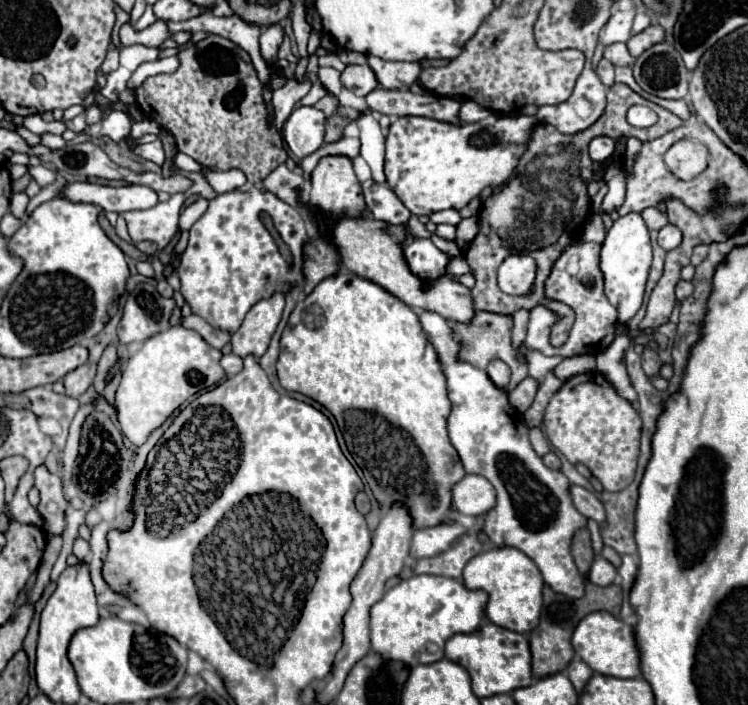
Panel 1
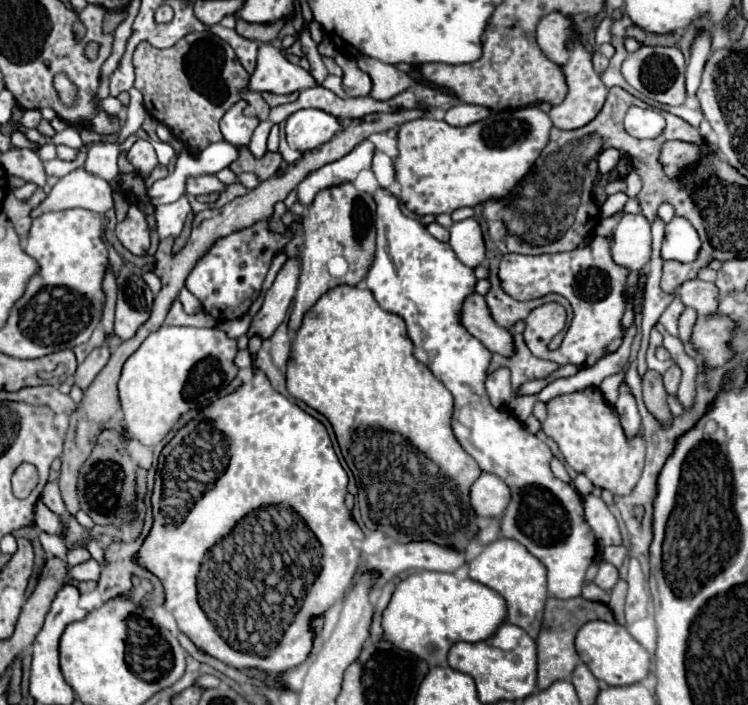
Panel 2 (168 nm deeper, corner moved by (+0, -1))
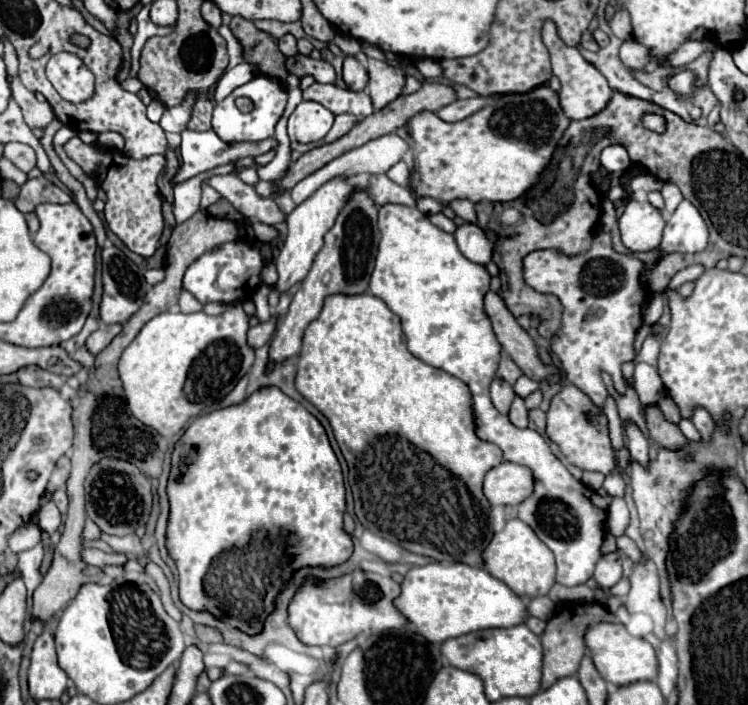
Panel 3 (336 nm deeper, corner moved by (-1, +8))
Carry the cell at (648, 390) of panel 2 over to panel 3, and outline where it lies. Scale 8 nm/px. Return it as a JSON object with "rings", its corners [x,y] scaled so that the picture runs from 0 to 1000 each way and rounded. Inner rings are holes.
{"rings":[[[877,573],[864,576],[864,601],[869,610],[869,624],[874,630],[882,630],[890,635],[909,635],[917,630],[917,621],[909,613],[909,607],[893,599]]]}

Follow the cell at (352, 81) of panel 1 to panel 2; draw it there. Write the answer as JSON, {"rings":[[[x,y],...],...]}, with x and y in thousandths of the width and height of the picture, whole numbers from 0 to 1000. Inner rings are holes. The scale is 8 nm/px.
{"rings":[[[453,78],[448,81],[451,92],[459,98],[459,126],[467,138],[485,138],[496,129],[496,112],[491,104],[485,104],[472,81]]]}

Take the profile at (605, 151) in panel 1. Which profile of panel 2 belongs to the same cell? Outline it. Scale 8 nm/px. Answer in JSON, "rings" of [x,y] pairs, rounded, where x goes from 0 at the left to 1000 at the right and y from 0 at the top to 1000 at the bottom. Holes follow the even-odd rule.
{"rings":[[[809,211],[809,214],[803,214],[801,217],[801,226],[798,226],[801,228],[801,243],[803,245],[820,243],[828,226],[830,226],[830,217],[825,211]]]}

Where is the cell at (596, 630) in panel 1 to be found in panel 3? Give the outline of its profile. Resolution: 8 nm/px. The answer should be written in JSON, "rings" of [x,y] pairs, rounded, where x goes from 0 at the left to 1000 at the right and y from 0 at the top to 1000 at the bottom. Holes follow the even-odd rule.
{"rings":[[[818,882],[794,885],[783,894],[781,911],[791,928],[794,945],[802,953],[802,959],[821,973],[834,973],[853,965],[874,965],[880,956],[880,936],[874,919],[861,905],[842,902],[834,885],[818,885]]]}

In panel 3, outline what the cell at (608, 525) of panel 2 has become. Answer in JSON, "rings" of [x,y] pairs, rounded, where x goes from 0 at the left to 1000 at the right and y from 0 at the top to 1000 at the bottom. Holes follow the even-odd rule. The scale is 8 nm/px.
{"rings":[[[837,757],[824,760],[824,772],[826,772],[826,780],[832,780],[845,797],[856,797],[858,794],[858,783],[853,780],[853,774]]]}

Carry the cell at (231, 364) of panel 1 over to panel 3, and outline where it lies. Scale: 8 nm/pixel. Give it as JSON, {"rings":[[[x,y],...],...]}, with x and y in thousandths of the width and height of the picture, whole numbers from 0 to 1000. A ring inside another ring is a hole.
{"rings":[[[366,448],[358,457],[353,457],[353,460],[340,460],[332,468],[332,491],[340,494],[340,496],[353,491],[361,482],[361,477],[366,474],[366,465],[369,465],[369,451]]]}

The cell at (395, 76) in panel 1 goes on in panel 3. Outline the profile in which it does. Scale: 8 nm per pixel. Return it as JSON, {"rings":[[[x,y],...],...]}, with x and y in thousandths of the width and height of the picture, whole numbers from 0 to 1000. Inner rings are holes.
{"rings":[[[492,82],[492,105],[495,105],[492,133],[497,139],[500,156],[513,153],[519,145],[535,136],[540,113],[543,113],[540,99],[527,96],[519,88]]]}

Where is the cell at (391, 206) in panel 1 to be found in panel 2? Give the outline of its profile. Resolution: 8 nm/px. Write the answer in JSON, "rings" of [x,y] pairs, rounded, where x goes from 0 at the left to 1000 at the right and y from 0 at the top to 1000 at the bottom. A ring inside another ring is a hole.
{"rings":[[[517,268],[501,271],[499,282],[503,288],[503,356],[499,379],[488,396],[491,410],[509,438],[541,455],[555,492],[555,509],[571,518],[606,557],[606,614],[616,634],[648,671],[670,677],[683,691],[683,713],[670,736],[670,759],[699,770],[707,784],[731,804],[731,833],[739,847],[774,847],[782,810],[798,782],[798,765],[779,733],[777,702],[737,671],[737,637],[710,617],[680,583],[662,580],[654,572],[648,538],[656,498],[616,458],[619,427],[635,413],[638,401],[632,382],[611,367],[600,345],[584,342],[571,330],[568,319],[541,308],[533,296],[533,285]]]}

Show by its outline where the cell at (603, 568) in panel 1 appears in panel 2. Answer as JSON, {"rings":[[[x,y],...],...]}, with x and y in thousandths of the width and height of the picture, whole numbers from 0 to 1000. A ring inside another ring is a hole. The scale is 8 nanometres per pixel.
{"rings":[[[806,799],[801,804],[801,813],[795,818],[795,830],[801,830],[809,838],[817,838],[822,833],[822,827],[828,824],[828,813],[817,799]]]}

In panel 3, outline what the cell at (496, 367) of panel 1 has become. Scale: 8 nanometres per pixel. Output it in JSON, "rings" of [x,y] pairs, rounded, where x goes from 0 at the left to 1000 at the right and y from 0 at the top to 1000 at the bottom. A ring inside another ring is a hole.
{"rings":[[[660,536],[658,545],[655,545],[655,562],[658,562],[660,576],[663,576],[671,587],[679,587],[682,573],[684,573],[684,567],[687,567],[690,559],[687,559],[684,548],[682,548],[676,539]]]}

